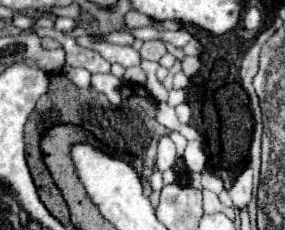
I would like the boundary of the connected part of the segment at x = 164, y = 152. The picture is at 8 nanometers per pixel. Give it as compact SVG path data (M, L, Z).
M163 136L159 140L159 152L157 152L157 170L165 172L169 168L173 168L173 164L177 162L177 154L175 154L175 144L169 136Z

